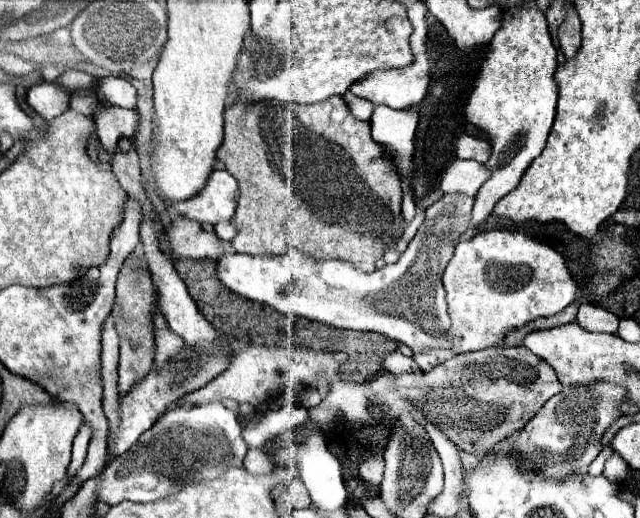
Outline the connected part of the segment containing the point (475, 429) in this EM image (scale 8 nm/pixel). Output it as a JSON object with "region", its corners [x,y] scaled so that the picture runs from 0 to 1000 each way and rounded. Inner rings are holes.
{"region":[[[761,670],[755,678],[711,685],[698,697],[698,705],[689,705],[689,751],[680,751],[680,739],[648,739],[648,732],[648,724],[630,724],[623,728],[623,736],[620,728],[614,728],[614,743],[617,751],[648,751],[639,755],[639,774],[664,801],[664,809],[686,824],[717,867],[745,882],[755,882],[780,851],[817,828],[823,813],[845,790],[845,782],[852,782],[855,770],[880,751],[864,708],[836,689],[820,670]]]}

